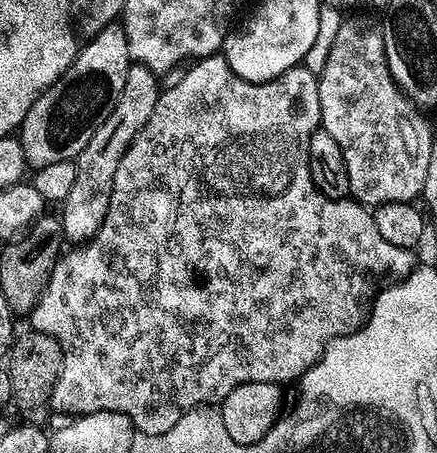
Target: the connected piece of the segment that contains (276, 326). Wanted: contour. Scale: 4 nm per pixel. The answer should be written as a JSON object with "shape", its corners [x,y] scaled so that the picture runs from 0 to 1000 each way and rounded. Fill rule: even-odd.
{"shape":[[[499,117],[474,121],[471,128],[451,132],[437,148],[444,150],[437,157],[421,159],[410,170],[407,183],[394,185],[382,201],[378,194],[364,208],[357,241],[348,241],[348,258],[339,258],[339,276],[330,276],[330,285],[320,285],[320,294],[307,305],[302,320],[284,338],[284,347],[275,355],[275,373],[265,373],[256,444],[247,453],[247,470],[238,479],[229,506],[220,512],[213,528],[185,550],[153,552],[135,570],[133,583],[119,594],[119,611],[110,620],[92,664],[78,675],[78,684],[64,698],[64,711],[71,713],[66,720],[76,728],[117,740],[142,766],[142,812],[135,819],[135,837],[128,841],[124,865],[117,868],[110,890],[114,898],[124,896],[128,905],[144,907],[151,921],[208,916],[231,907],[263,907],[297,923],[297,940],[309,954],[330,960],[373,960],[384,956],[384,947],[394,947],[394,938],[403,938],[403,929],[412,929],[416,909],[437,907],[442,898],[497,892],[501,885],[517,881],[522,868],[531,868],[531,859],[540,859],[561,845],[657,850],[654,845],[668,843],[670,837],[673,843],[689,839],[691,830],[705,823],[705,815],[714,815],[735,797],[737,786],[746,781],[751,762],[760,753],[769,753],[789,740],[815,735],[838,715],[838,706],[847,700],[851,671],[867,642],[890,634],[895,625],[918,625],[922,616],[931,616],[947,600],[952,587],[952,574],[947,574],[947,567],[952,567],[950,556],[934,550],[915,550],[906,541],[895,541],[890,532],[879,532],[879,523],[870,523],[870,506],[860,506],[860,488],[849,459],[801,435],[787,439],[741,435],[741,426],[732,426],[732,417],[723,417],[723,408],[714,400],[709,358],[705,355],[705,320],[709,318],[709,296],[730,287],[737,269],[728,170],[721,159],[705,155],[696,143],[684,143],[659,152],[641,170],[632,170],[611,183],[579,183],[577,179],[558,179],[558,170],[540,170],[540,161],[531,161],[522,135]]]}

